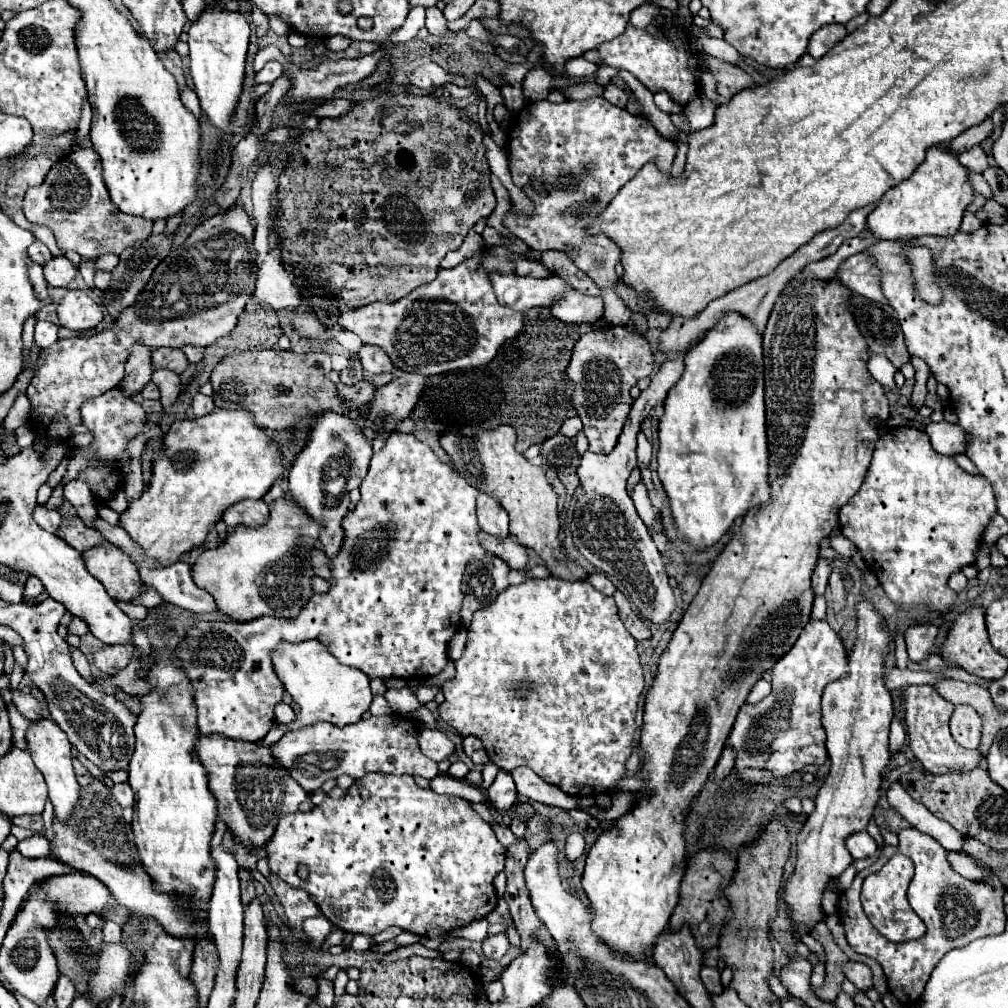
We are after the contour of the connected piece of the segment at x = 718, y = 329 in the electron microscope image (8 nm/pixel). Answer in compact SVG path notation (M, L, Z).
M729 312L727 316L723 316L723 320L719 320L719 324L715 324L715 328L707 330L705 336L699 340L699 344L695 344L693 348L687 350L685 354L685 370L683 370L683 378L679 378L679 382L675 384L675 388L671 388L671 392L667 392L665 398L665 412L659 418L659 478L663 482L663 488L669 496L671 502L671 510L673 510L673 518L677 524L677 530L681 532L681 536L693 546L693 548L707 548L713 546L733 524L733 520L737 516L743 516L749 508L761 506L763 502L769 500L769 482L767 482L767 468L769 468L769 446L767 446L767 434L765 434L765 400L763 400L763 352L761 352L761 334L755 328L755 324L751 324L751 320L747 320L745 316L739 316L737 312Z

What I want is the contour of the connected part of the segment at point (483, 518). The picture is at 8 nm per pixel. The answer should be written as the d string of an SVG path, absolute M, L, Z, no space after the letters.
M487 494L477 496L477 522L485 532L489 532L497 538L509 536L507 512L501 508L501 504L497 504L495 498L491 498Z

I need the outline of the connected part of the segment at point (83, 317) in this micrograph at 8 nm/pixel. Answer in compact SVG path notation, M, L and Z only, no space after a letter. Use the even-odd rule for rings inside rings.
M69 290L63 298L63 302L59 304L57 314L59 314L61 326L65 326L69 330L77 330L77 332L93 330L103 318L99 304L95 304L81 290Z

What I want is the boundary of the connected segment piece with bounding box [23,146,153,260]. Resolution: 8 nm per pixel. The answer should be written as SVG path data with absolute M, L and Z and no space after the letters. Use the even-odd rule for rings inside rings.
M75 148L67 158L63 158L61 162L57 162L51 172L47 174L45 182L41 186L33 186L27 190L25 200L23 200L23 212L27 216L27 220L31 224L39 224L39 226L49 226L55 234L57 246L63 250L75 250L79 252L83 258L91 260L91 258L99 258L105 252L113 252L113 254L121 254L127 246L145 240L151 234L153 222L151 220L139 220L135 216L127 216L125 212L117 212L115 214L115 204L109 198L109 192L105 188L105 182L101 178L101 160L97 156L97 152L93 148Z

